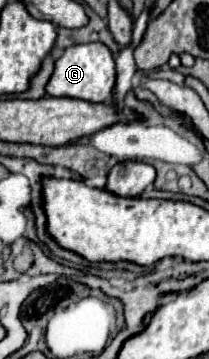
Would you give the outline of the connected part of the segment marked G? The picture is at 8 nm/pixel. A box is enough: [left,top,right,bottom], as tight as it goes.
[46,43,116,103]

